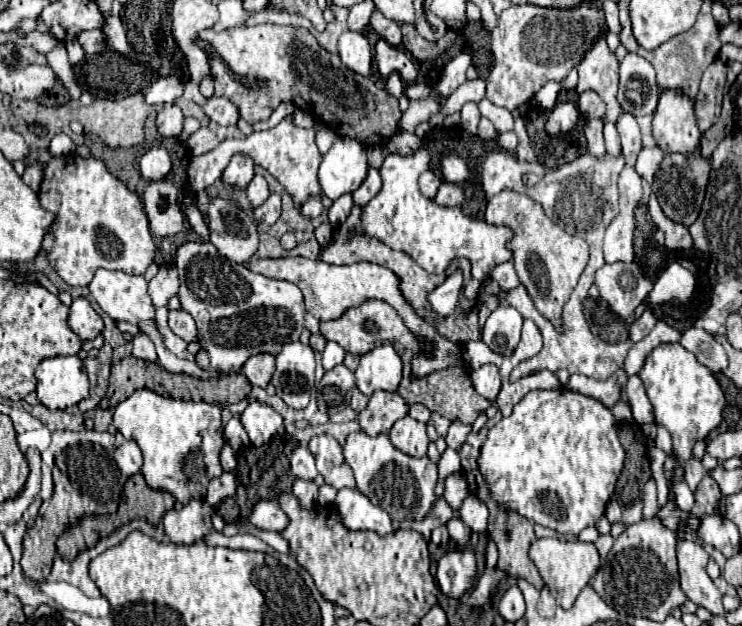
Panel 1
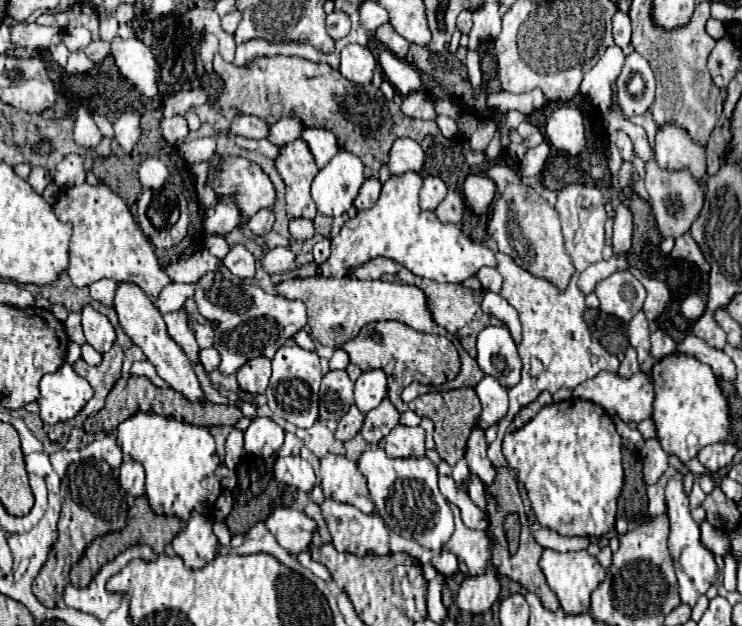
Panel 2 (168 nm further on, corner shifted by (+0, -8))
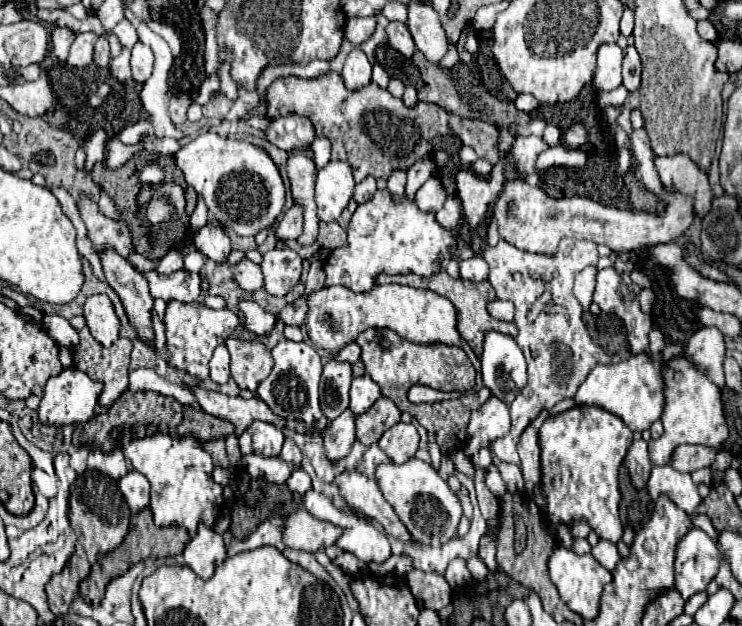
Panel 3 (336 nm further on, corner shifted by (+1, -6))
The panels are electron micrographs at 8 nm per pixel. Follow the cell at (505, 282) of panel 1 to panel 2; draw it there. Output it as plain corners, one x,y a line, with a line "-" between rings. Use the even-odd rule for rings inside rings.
481,267
475,277
481,281
483,289
489,289
489,291
495,291
495,293
501,291
503,279
501,279
501,275
499,275
499,271
495,267

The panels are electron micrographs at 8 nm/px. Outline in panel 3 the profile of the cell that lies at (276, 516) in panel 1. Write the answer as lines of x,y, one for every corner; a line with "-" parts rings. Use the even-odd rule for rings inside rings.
298,509
288,515
282,523
282,541
290,549
300,549
308,553
316,553
318,547
328,547
336,543
342,535
340,527
334,527
328,521
320,521
310,515
306,509

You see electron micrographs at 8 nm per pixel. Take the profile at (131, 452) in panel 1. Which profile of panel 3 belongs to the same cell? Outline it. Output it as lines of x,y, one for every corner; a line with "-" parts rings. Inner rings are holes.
138,471
126,473
120,479
120,491
122,491
128,507
132,509
132,513
138,513
144,507
148,507
150,483
148,483
148,479
142,473
138,473

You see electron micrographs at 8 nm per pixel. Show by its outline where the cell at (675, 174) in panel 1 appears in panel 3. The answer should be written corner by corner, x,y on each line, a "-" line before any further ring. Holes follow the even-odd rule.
644,129
632,131
634,143
634,157
638,161
640,181
642,185
652,191
660,201
666,203
664,215
650,215
650,213
632,213
632,211
618,211
610,205
602,205
588,197
548,197
540,187
532,187
522,179
506,181
504,189
494,203
494,219
498,221
498,233
510,245
540,255
554,255
556,247
562,237
578,237
588,239
596,244
604,244
612,251
632,251
646,245
660,245
680,239
686,229
692,225
694,213
694,199
686,197
678,191
666,189
658,177
654,167
654,151
650,147
648,133

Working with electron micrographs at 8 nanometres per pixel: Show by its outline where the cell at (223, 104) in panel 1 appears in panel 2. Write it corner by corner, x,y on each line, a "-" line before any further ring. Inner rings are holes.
239,115
231,121
231,131
249,139
263,139
269,135
269,123
253,115

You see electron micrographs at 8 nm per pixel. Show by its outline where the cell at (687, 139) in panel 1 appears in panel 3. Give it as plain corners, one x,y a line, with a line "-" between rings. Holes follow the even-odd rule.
676,153
670,157
656,157
654,163
664,187
690,195
694,199
694,211
700,217
710,211
712,189
708,185
708,175
690,157

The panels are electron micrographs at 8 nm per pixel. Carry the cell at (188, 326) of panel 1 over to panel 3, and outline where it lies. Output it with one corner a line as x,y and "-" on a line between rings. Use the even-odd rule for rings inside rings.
218,345
210,359
210,379
216,383
226,383
230,377
230,355
226,345

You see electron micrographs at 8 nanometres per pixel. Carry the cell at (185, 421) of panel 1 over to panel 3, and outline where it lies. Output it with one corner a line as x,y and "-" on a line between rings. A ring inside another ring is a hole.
154,433
142,439
132,439
124,445
124,457
136,471
150,481
150,509
156,525
180,525
194,537
198,523
210,513
210,527
218,515
222,499
222,487
212,481
212,457
204,451
202,443
192,437
174,437
168,433

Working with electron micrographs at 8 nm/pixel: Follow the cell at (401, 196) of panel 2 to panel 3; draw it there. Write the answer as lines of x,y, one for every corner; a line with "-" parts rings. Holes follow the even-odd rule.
388,189
376,191
370,201
358,205
348,225
346,241
346,247
334,249
324,261
326,285
344,285
356,293
374,287
378,273
416,273
430,277
442,271
442,259
458,259
458,235
442,229
434,213
420,211
414,199
406,199
406,195
394,199

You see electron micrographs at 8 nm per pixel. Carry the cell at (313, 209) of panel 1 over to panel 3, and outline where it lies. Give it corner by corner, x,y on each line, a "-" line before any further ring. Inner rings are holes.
294,205
286,211
284,219
276,229
278,239
298,239
302,235
302,207

